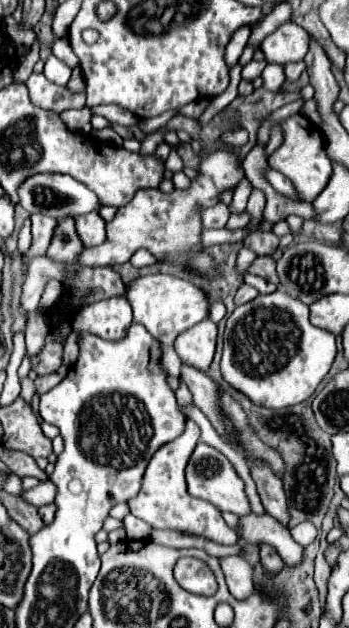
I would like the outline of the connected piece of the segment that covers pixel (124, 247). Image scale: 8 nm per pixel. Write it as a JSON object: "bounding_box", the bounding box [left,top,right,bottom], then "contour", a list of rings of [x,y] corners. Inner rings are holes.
{"bounding_box":[77,151,243,275],"contour":[[[213,151],[207,153],[199,167],[199,177],[193,179],[191,187],[185,191],[171,191],[161,193],[159,189],[141,189],[135,197],[125,205],[119,207],[113,221],[107,223],[107,239],[97,247],[83,249],[77,257],[79,267],[113,267],[127,263],[131,255],[145,247],[149,249],[157,261],[167,263],[183,263],[201,273],[215,275],[215,263],[209,255],[205,255],[199,247],[199,233],[201,233],[201,211],[219,203],[219,195],[225,189],[233,189],[243,179],[243,169],[233,153],[227,151]]]}

